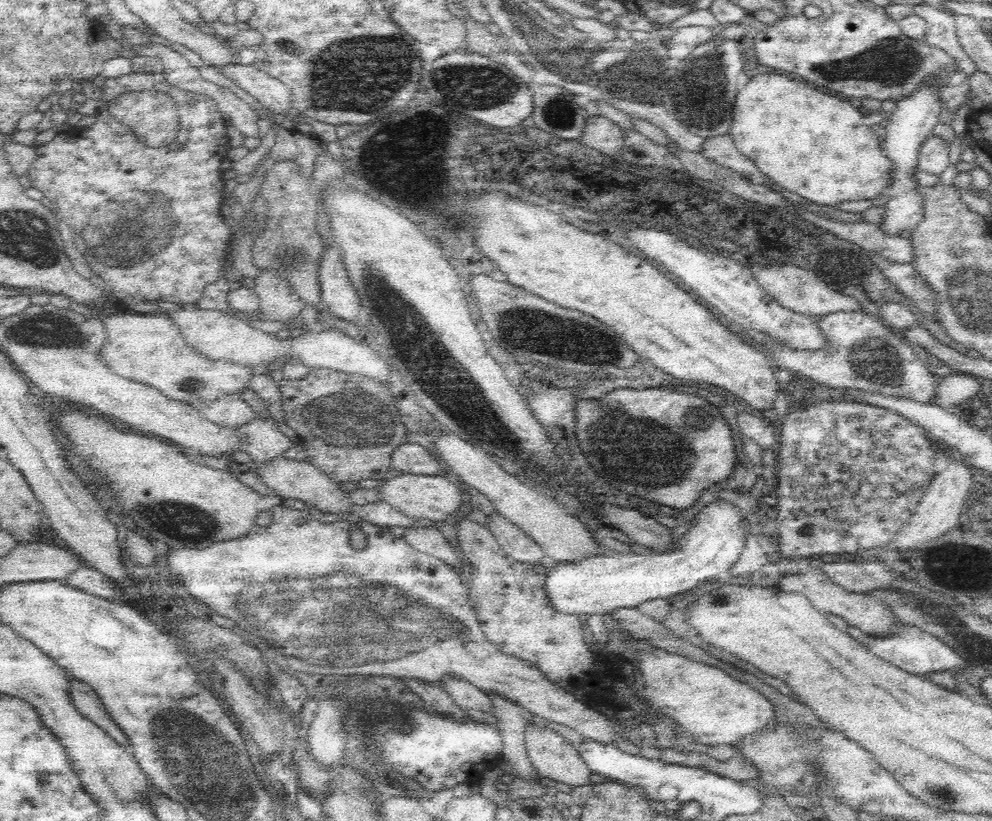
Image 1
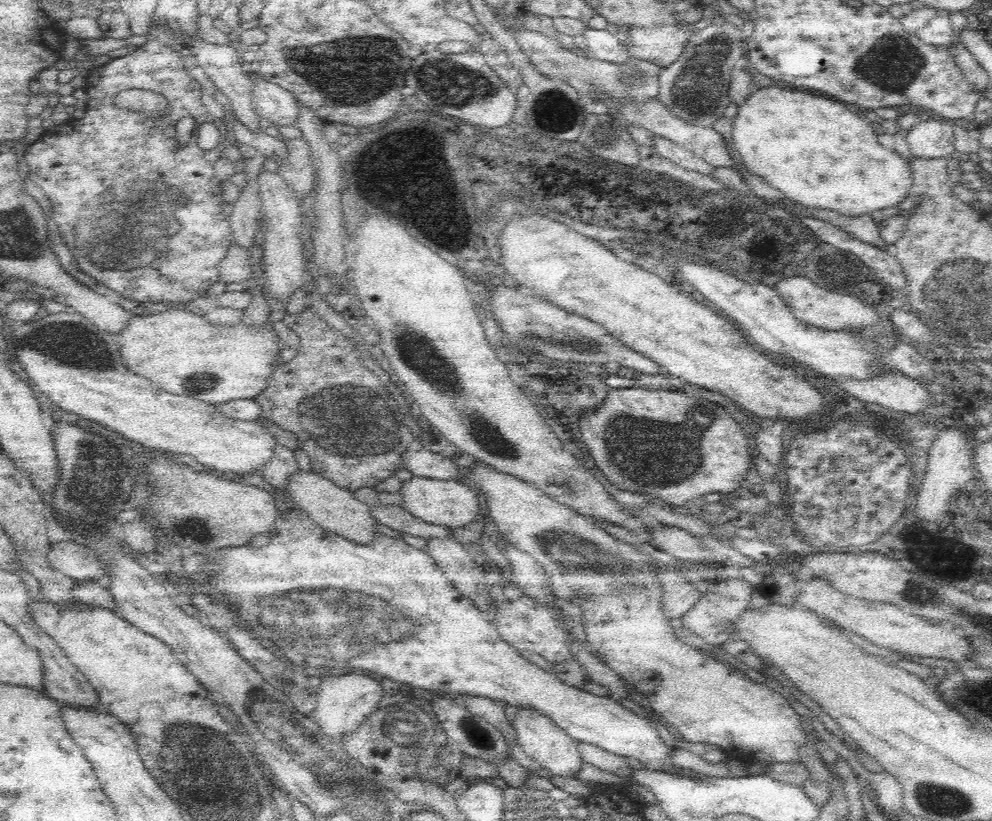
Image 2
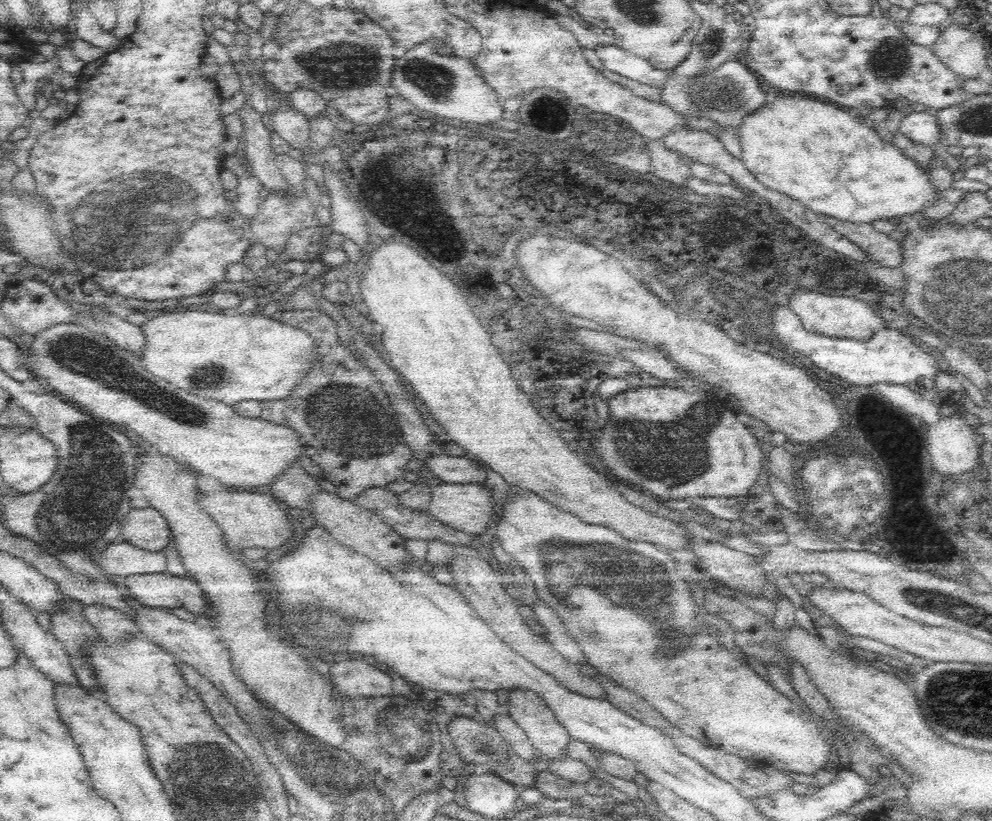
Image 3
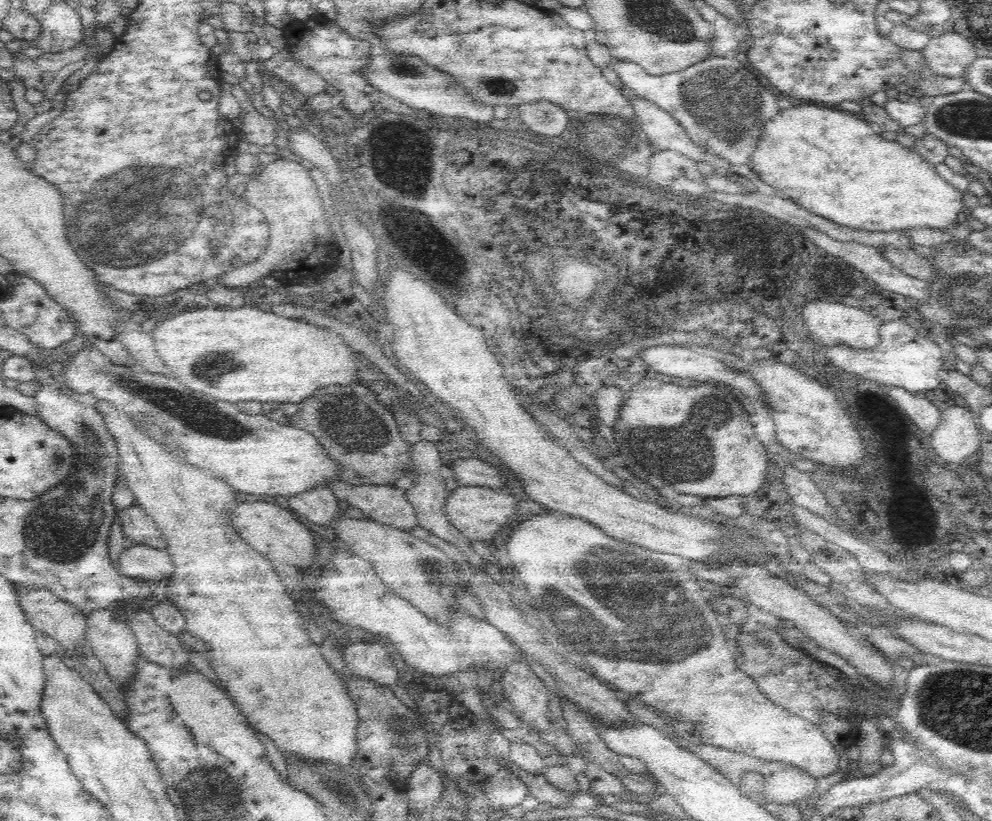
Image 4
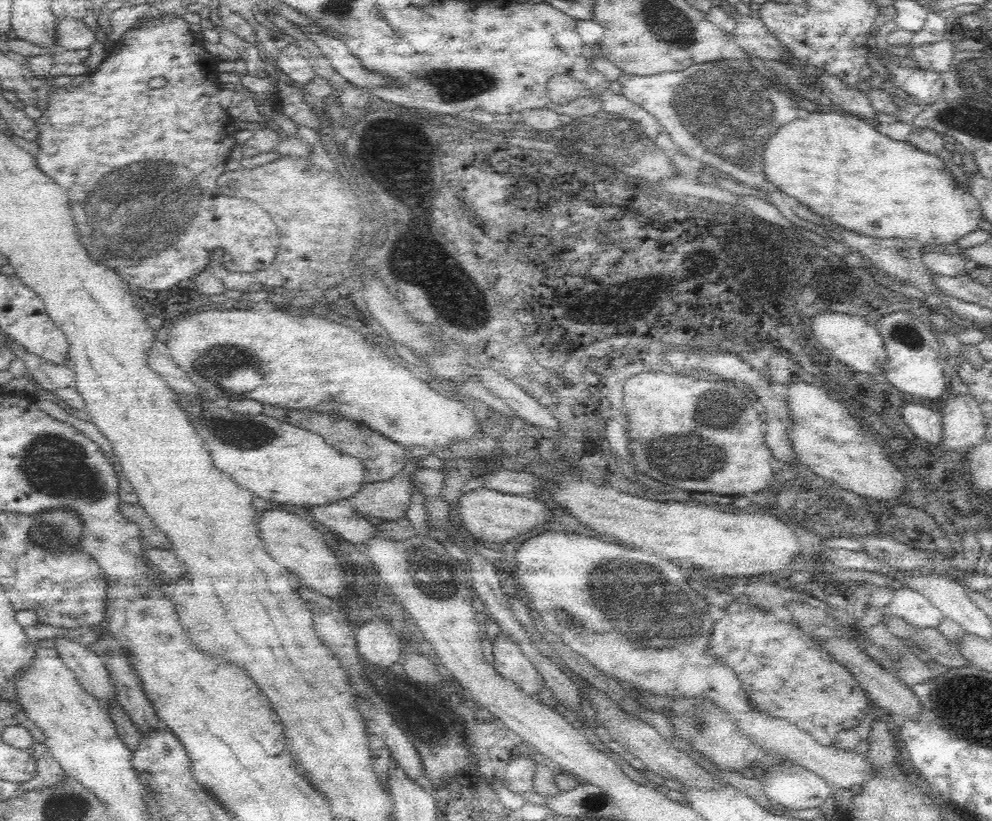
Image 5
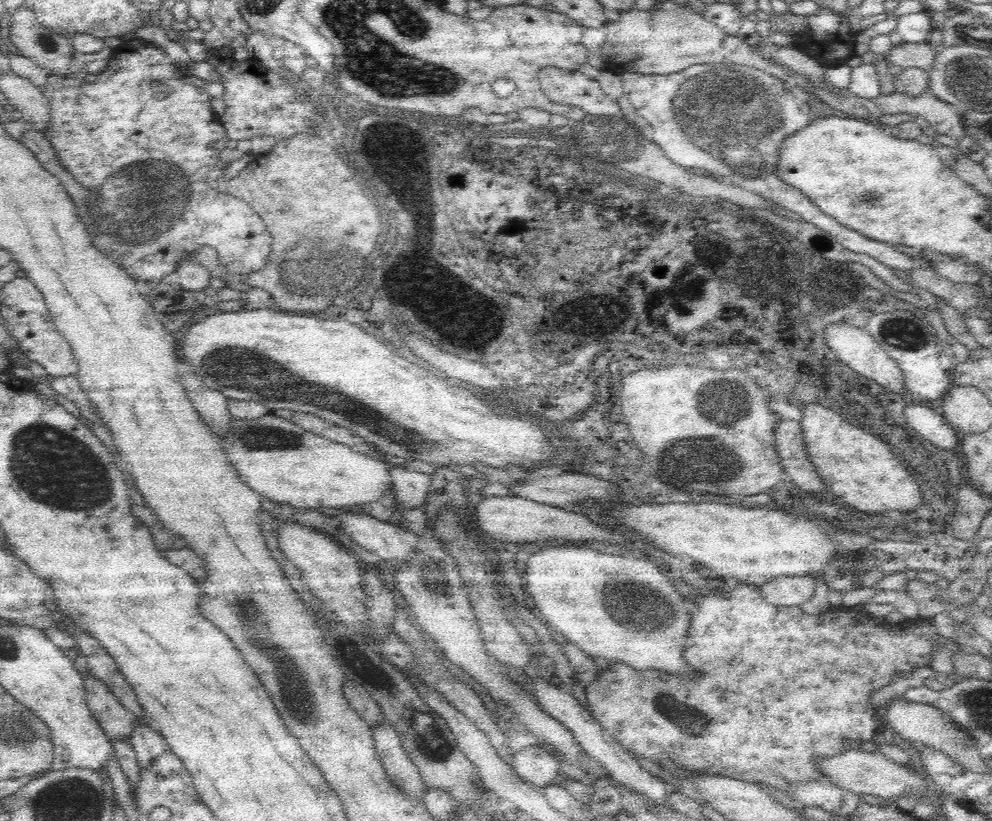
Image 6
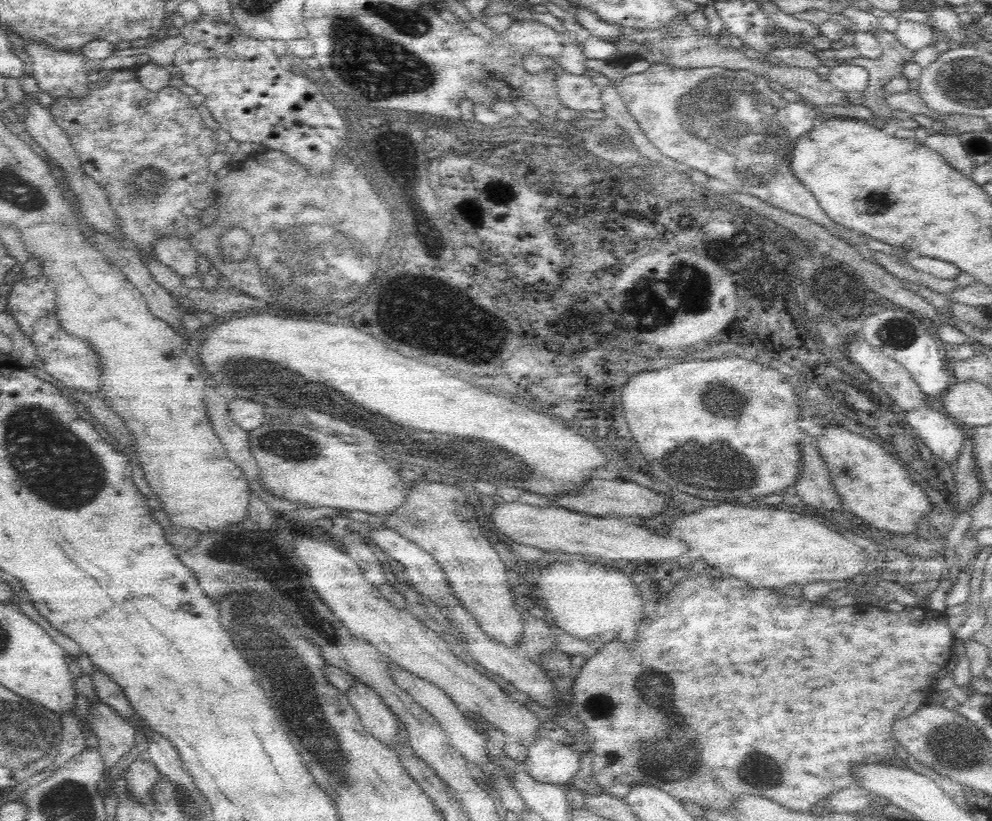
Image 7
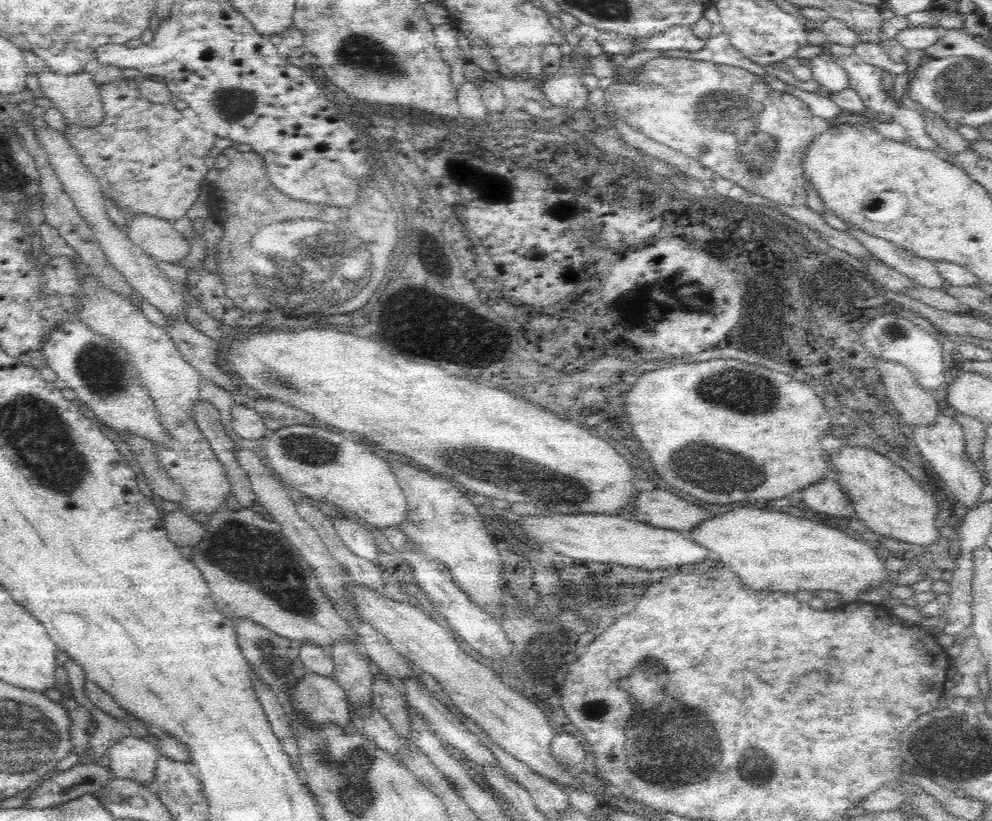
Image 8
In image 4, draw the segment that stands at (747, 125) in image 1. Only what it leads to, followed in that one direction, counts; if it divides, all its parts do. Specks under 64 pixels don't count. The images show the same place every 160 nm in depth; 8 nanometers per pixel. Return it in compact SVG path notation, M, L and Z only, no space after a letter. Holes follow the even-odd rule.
M785 104L778 114L762 126L762 134L760 134L759 142L756 144L755 152L750 155L748 164L750 164L754 174L762 182L771 186L780 196L787 199L790 198L794 204L801 206L808 212L848 228L880 232L900 231L906 230L906 228L940 228L940 230L948 230L955 226L958 213L967 211L966 207L962 205L963 193L940 178L935 168L927 160L924 160L924 157L914 151L902 148L898 142L884 140L881 135L874 134L871 131L870 124L861 119L860 116L853 115L842 109L830 110L830 108L820 108L820 106L812 106L812 104L800 104L800 106L792 106L792 104L786 106Z

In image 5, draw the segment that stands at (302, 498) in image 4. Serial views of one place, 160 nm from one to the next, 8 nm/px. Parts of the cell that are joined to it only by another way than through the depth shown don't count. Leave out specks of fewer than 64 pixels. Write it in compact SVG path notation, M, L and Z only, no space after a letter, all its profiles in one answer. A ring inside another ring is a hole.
M340 498L328 504L314 505L309 509L313 520L354 544L364 544L372 536L378 536L372 520L356 514L352 503L347 498Z

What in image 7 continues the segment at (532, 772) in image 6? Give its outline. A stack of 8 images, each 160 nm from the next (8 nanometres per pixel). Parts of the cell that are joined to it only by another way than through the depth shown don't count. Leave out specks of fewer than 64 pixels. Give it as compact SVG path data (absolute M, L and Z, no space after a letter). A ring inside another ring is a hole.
M548 737L534 738L526 749L523 764L528 774L538 782L554 785L565 785L570 781L582 758L574 745L558 743Z

